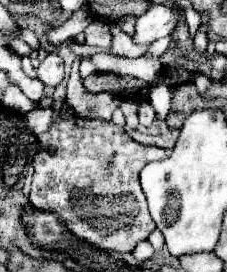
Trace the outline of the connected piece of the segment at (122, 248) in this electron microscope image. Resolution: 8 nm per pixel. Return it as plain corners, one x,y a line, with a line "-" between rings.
58,115
52,127
46,133
38,135
38,143
40,143
40,149
32,161
34,177
32,177
32,191
28,197
32,207
58,215
58,219
76,237
104,251
130,253
140,241
148,239
148,235
156,229
148,213
146,197
140,189
138,175
142,167
148,165
150,161
166,159
170,155
170,149
136,143
132,137
126,135
122,127
116,127
110,121
84,119
78,115

